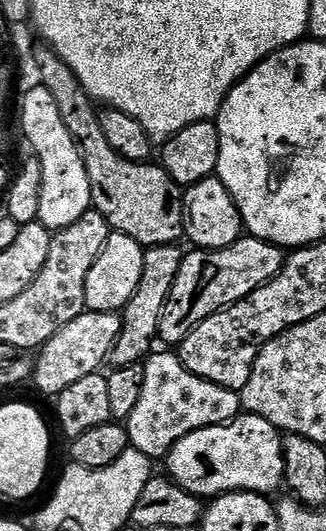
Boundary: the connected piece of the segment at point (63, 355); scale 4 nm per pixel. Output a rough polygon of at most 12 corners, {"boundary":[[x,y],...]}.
{"boundary":[[120,313],[78,315],[34,357],[34,382],[59,395],[101,372]]}

